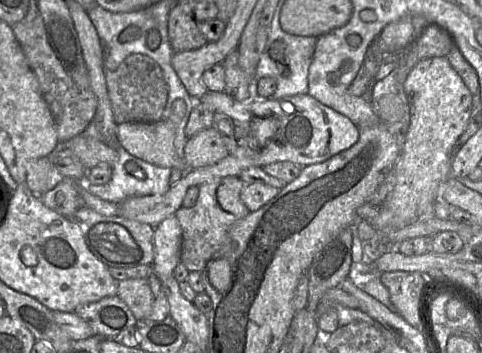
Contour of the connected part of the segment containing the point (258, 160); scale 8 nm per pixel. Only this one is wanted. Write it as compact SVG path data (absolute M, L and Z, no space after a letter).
M207 92L203 96L201 96L196 101L201 102L204 104L207 108L209 108L213 113L223 113L228 116L230 116L235 124L235 127L239 127L242 129L242 138L246 138L249 142L250 146L258 151L258 154L256 157L251 157L255 160L255 166L264 167L267 164L271 164L274 162L281 162L281 161L289 161L293 162L296 165L300 166L301 168L307 165L311 164L317 164L326 161L327 159L331 158L332 156L349 149L352 147L359 139L359 128L356 126L349 118L342 115L341 113L335 111L334 109L322 104L315 98L313 98L309 94L299 94L294 96L288 96L283 97L280 99L276 98L262 98L262 97L252 97L250 100L243 100L243 101L237 101L233 97L231 97L226 92Z

